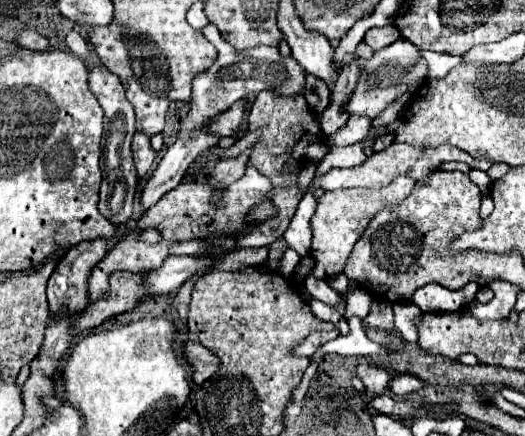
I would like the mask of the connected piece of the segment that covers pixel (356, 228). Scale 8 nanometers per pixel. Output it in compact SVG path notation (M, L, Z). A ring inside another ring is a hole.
M397 176L391 184L379 190L367 190L367 188L351 188L351 190L335 190L327 192L317 200L317 212L311 218L311 228L313 228L313 246L311 246L311 256L315 258L315 268L313 276L327 280L329 276L341 274L343 266L355 246L355 242L361 238L365 232L369 220L389 204L401 202L407 198L407 194L413 190L415 180L409 176Z

